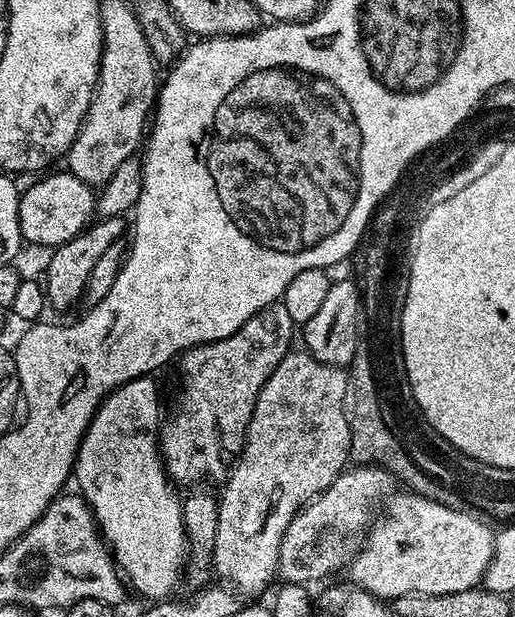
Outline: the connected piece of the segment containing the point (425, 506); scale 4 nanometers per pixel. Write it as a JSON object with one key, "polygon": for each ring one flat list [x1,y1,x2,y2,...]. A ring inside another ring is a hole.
{"polygon":[[410,491,400,492,386,498,387,517,381,518,375,526,372,524,366,530,367,541,365,537,365,544,350,558,350,584,364,593,373,594,377,599,394,599,414,593,445,595,476,588,482,582,483,572,495,555,495,533,486,525,488,522,474,512,464,511,462,508,450,509,438,499,421,497]]}

